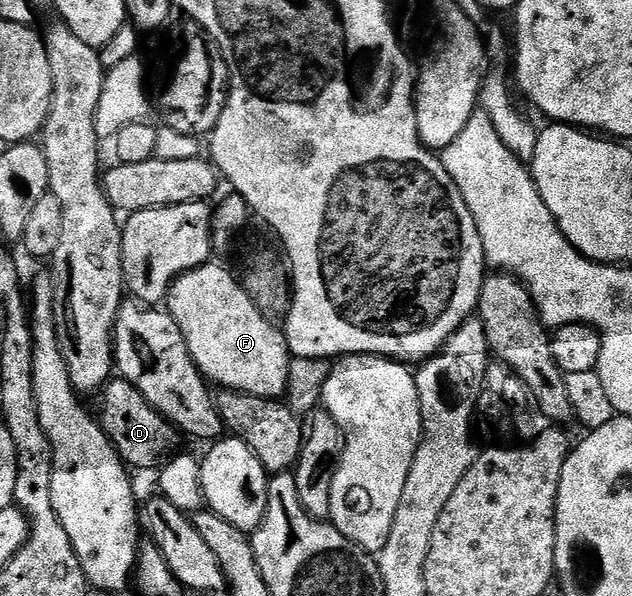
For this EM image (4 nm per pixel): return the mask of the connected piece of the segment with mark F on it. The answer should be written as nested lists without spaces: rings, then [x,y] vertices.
[[[217,262],[203,264],[189,272],[182,273],[172,284],[168,292],[166,310],[178,322],[178,330],[182,338],[186,338],[186,346],[192,355],[192,361],[200,367],[205,380],[224,390],[245,392],[261,396],[267,400],[283,397],[288,391],[288,361],[290,353],[283,331],[276,328],[269,317],[254,306],[250,294],[246,294],[243,283],[228,268]]]

